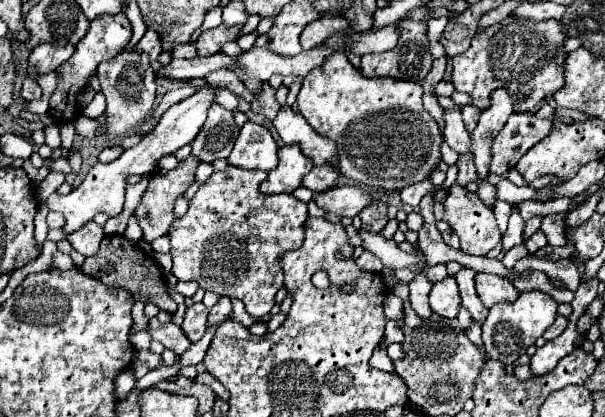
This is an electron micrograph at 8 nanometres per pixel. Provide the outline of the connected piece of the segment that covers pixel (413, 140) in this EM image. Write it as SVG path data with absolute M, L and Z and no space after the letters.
M344 53L326 57L322 67L316 67L306 75L302 83L302 95L298 95L300 113L308 119L312 129L326 139L336 141L340 151L340 173L360 185L374 189L400 191L414 185L438 165L442 133L436 127L432 115L422 107L422 85L410 81L398 81L390 77L364 77L362 71L354 69Z

